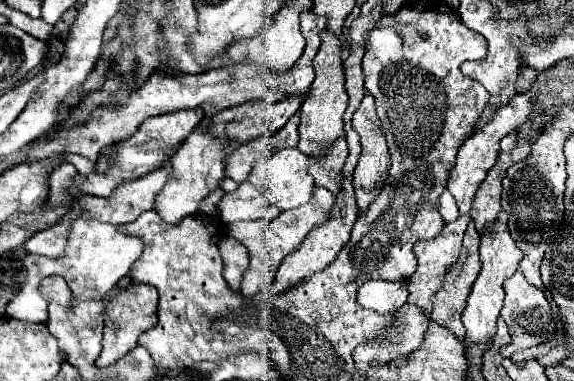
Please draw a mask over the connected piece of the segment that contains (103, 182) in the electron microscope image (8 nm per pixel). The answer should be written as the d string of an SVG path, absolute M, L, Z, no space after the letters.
M188 109L188 111L174 111L172 115L158 115L148 119L148 123L140 125L140 131L136 135L132 135L132 139L122 139L118 141L120 147L116 151L116 159L112 161L112 167L108 171L108 175L76 175L74 183L80 191L88 191L88 195L96 195L96 197L110 197L112 191L116 187L120 187L124 181L132 181L132 179L140 179L144 175L148 175L154 169L160 169L168 163L168 159L176 153L176 149L180 147L182 139L186 139L192 133L192 127L196 127L196 123L200 123L204 115L200 115L200 111L196 109Z

